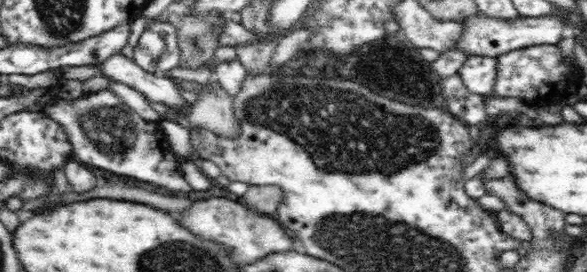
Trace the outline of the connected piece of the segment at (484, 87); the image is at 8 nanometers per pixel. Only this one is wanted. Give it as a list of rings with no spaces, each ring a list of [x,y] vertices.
[[[471,55],[462,62],[458,75],[471,93],[486,97],[494,91],[496,84],[496,57]]]

